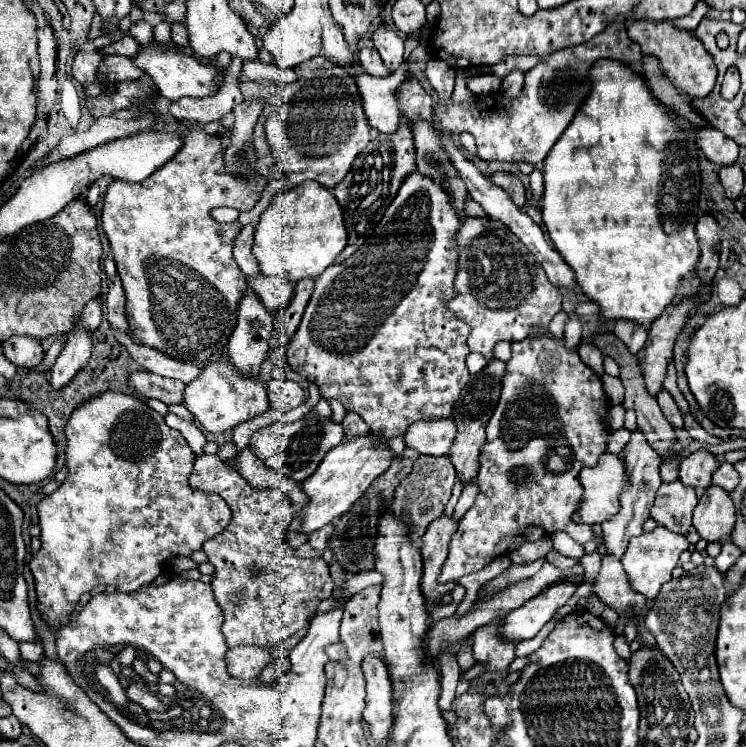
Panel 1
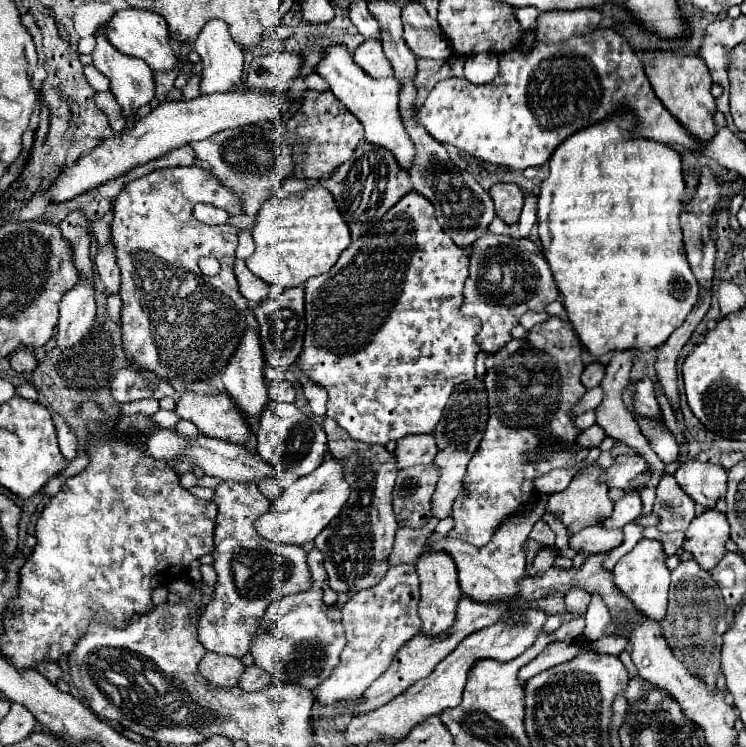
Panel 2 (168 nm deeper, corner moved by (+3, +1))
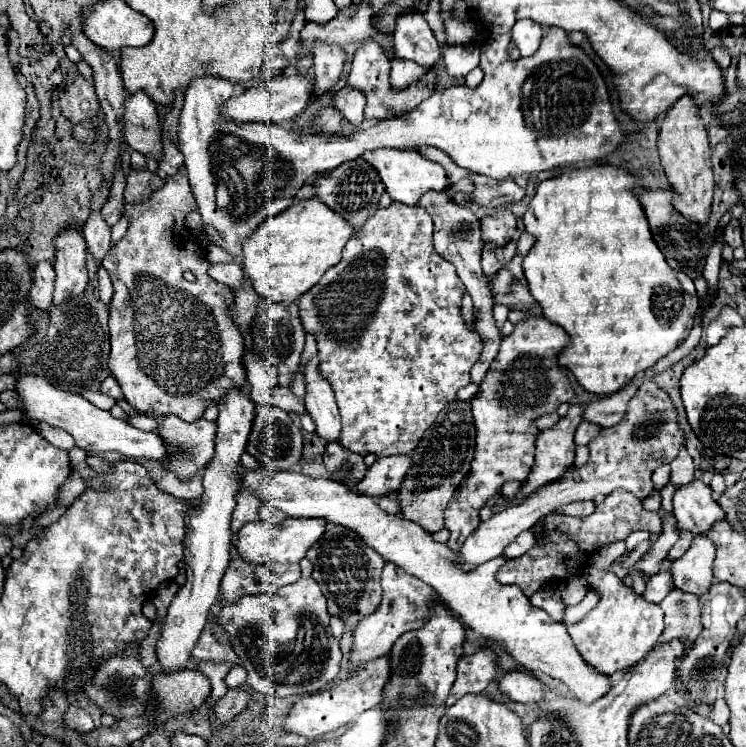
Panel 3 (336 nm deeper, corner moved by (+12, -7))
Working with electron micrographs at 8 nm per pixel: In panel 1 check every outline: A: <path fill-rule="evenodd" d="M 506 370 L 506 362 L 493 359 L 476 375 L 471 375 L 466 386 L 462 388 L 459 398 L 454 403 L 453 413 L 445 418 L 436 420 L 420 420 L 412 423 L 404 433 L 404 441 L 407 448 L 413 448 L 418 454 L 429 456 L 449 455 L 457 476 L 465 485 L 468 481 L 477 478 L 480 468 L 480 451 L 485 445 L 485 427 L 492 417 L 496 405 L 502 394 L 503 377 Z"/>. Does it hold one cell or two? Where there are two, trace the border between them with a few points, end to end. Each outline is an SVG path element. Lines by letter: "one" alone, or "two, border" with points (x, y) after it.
A: two, border (451, 415), (455, 421), (457, 433), (448, 451), (449, 454)

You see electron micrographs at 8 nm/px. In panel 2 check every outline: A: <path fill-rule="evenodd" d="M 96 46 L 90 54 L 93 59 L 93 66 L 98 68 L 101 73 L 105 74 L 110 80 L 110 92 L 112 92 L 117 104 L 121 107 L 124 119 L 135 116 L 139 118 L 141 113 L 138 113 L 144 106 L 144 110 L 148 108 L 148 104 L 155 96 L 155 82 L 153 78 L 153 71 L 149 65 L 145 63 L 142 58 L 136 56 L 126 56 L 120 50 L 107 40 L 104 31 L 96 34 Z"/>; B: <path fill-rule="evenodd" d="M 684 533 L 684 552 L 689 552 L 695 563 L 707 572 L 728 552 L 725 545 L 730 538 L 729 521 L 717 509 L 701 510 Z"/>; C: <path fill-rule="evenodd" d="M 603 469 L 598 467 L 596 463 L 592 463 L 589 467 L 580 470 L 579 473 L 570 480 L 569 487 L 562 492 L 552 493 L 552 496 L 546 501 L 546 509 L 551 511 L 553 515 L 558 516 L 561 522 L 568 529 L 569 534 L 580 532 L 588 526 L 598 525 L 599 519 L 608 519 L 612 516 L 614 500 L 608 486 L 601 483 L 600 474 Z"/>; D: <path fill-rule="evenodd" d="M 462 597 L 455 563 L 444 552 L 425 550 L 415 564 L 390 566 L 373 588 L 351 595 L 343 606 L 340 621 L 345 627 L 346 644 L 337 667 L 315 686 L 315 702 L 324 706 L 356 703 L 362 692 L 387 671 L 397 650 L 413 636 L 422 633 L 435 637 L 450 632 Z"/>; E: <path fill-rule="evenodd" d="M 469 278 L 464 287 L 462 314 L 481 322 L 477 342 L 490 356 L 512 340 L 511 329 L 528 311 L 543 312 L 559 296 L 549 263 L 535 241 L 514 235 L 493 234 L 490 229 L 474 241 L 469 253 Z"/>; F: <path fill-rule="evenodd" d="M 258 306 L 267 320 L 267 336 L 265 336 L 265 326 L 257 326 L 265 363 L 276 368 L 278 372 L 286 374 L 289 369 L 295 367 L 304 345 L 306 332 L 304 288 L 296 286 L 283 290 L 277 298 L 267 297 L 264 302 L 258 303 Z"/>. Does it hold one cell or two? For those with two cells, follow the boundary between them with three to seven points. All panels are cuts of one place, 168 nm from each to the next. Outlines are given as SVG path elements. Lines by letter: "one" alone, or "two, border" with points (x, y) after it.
A: one
B: one
C: one
D: two, border (416, 563), (416, 572), (419, 580), (417, 610), (421, 620), (420, 632)
E: one
F: one

